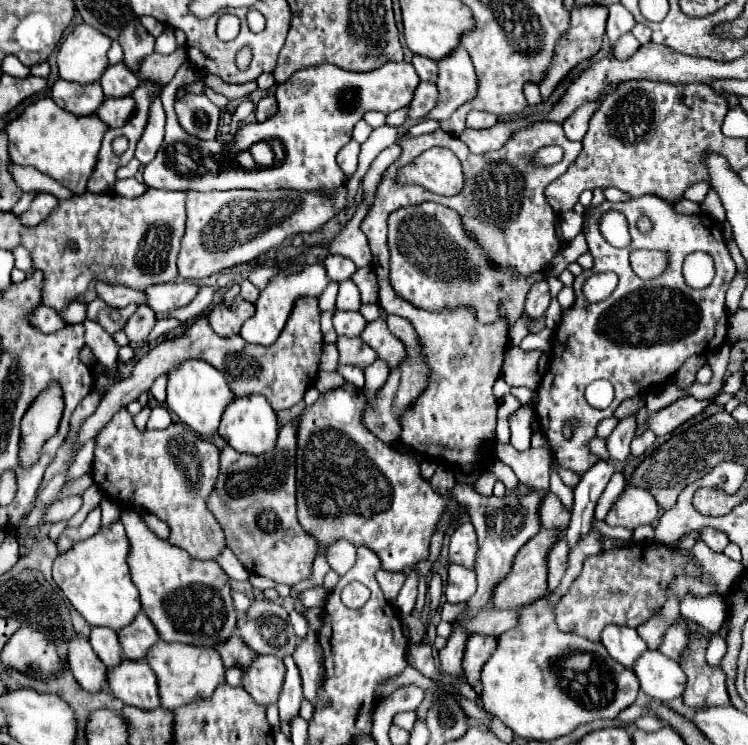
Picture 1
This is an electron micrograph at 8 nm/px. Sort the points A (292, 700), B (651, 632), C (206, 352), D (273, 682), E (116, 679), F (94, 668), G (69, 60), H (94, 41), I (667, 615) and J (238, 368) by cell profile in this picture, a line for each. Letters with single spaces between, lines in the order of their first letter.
A
B I
C J
D
E
F
G H

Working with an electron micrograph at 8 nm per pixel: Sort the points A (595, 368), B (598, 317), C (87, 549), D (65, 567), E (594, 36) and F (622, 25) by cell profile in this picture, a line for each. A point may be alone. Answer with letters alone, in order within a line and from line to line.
A B
C D
E
F

